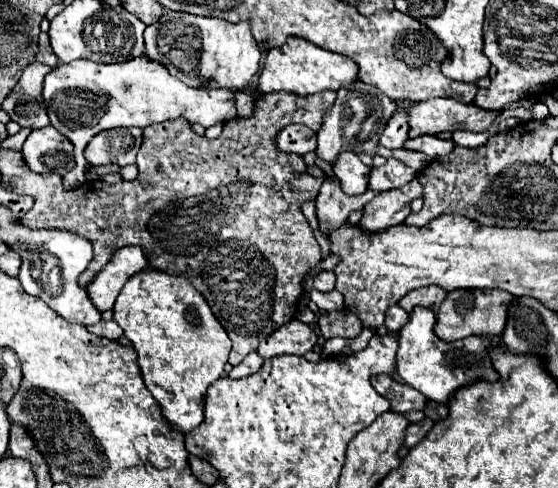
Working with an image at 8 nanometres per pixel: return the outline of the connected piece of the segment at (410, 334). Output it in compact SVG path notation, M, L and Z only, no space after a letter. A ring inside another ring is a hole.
M416 306L410 322L400 330L398 342L400 350L396 354L398 376L412 388L420 390L426 398L434 402L448 402L456 390L464 388L466 384L482 382L496 382L498 374L492 366L490 348L504 348L500 336L468 336L456 342L444 342L434 332L436 314L426 310L424 306Z

